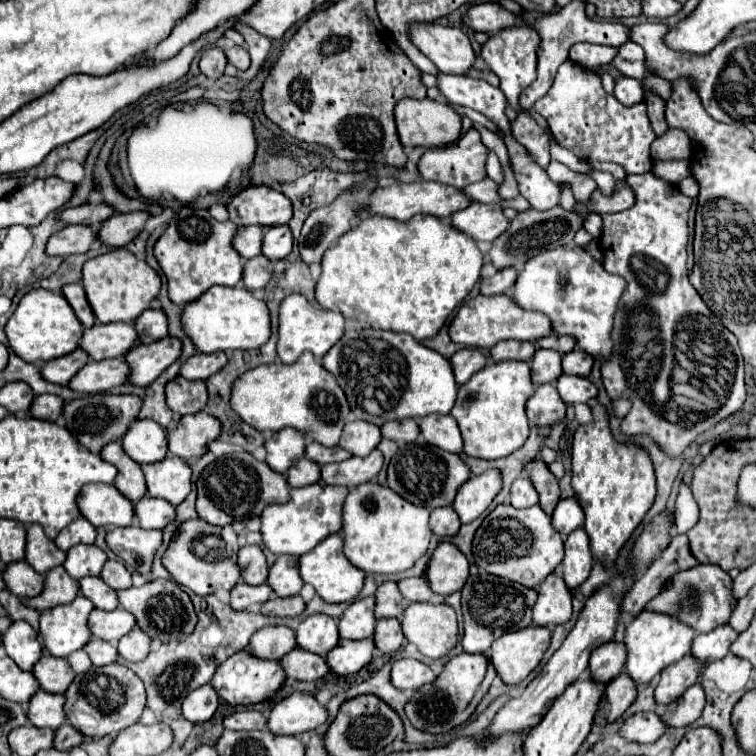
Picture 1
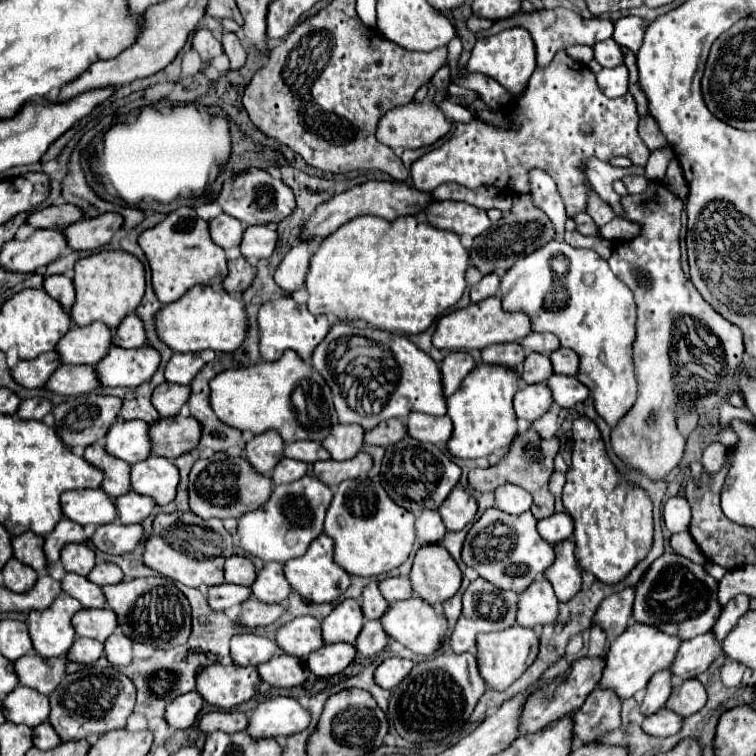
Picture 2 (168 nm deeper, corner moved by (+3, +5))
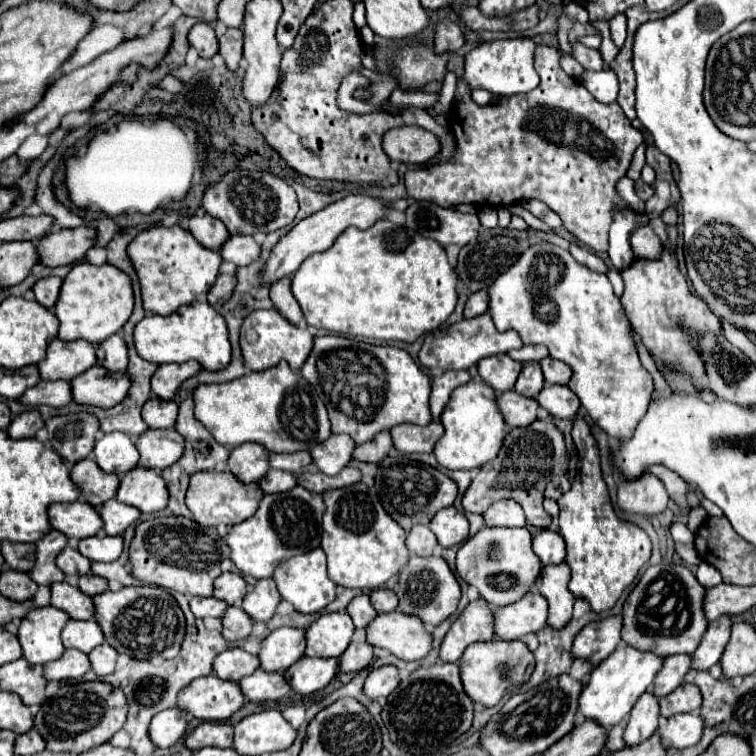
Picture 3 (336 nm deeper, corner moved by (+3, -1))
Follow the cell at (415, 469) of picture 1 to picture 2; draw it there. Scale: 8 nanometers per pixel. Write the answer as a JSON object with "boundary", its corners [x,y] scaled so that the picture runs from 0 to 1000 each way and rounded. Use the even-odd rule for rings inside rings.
{"boundary":[[[537,575],[524,589],[511,591],[511,602],[505,610],[505,644],[526,668],[553,681],[558,673],[579,673],[595,649],[606,642],[608,618],[595,607],[595,602],[577,589],[563,589],[550,583],[548,578]]]}

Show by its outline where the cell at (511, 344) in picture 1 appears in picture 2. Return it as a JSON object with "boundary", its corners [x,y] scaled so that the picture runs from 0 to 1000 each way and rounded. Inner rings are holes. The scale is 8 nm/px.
{"boundary":[[[677,451],[677,454],[653,454],[646,456],[643,462],[638,462],[638,475],[640,480],[648,483],[667,483],[667,485],[688,485],[693,478],[693,462],[688,454]]]}

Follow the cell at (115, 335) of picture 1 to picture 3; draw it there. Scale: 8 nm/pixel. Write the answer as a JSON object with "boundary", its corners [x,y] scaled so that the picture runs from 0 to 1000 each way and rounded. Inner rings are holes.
{"boundary":[[[71,448],[61,462],[61,472],[50,480],[50,493],[58,504],[93,504],[98,496],[106,496],[122,483],[124,459],[119,459],[119,454],[108,454],[108,448],[98,454],[82,454],[79,448]]]}

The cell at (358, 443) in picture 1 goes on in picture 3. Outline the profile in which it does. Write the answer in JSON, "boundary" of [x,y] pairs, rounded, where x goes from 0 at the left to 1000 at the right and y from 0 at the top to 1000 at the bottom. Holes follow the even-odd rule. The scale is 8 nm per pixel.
{"boundary":[[[437,575],[431,583],[410,594],[413,612],[421,623],[431,628],[444,628],[452,618],[463,612],[468,591],[471,589],[460,575]]]}

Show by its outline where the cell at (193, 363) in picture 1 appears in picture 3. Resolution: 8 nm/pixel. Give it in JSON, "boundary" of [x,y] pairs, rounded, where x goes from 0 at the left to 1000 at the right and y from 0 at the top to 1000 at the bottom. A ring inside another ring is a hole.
{"boundary":[[[225,480],[220,485],[209,485],[198,501],[201,520],[217,530],[225,530],[230,525],[230,517],[238,512],[238,507],[259,496],[265,488],[267,485],[262,485],[262,480],[233,480],[233,483]]]}

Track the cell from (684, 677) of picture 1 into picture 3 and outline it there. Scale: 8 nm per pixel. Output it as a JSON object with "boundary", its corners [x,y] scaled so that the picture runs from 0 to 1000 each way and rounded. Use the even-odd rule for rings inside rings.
{"boundary":[[[854,914],[854,919],[849,919],[839,933],[839,940],[833,940],[833,951],[825,964],[825,985],[839,988],[860,978],[868,970],[870,951],[870,922]]]}

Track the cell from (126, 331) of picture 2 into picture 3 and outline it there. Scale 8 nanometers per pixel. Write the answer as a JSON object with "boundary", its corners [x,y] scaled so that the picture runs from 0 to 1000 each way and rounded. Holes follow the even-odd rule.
{"boundary":[[[148,443],[146,448],[135,451],[127,462],[127,480],[146,493],[156,493],[167,488],[169,480],[169,462],[159,443]]]}

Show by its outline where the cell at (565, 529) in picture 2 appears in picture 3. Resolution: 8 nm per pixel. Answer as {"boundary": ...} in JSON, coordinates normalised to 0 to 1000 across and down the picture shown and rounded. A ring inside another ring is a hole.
{"boundary":[[[717,700],[704,713],[704,729],[712,734],[714,745],[722,750],[722,747],[738,747],[738,745],[743,745],[749,724],[746,724],[743,710],[738,705]]]}

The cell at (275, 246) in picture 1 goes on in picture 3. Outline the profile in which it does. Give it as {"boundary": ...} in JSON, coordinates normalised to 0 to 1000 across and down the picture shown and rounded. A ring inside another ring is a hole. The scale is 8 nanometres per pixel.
{"boundary":[[[310,311],[304,313],[294,329],[291,337],[296,345],[304,345],[310,351],[331,351],[344,337],[344,324],[331,311]]]}

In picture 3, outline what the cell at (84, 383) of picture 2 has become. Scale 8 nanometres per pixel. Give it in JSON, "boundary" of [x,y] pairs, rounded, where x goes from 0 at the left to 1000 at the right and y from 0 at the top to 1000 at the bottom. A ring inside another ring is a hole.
{"boundary":[[[53,504],[45,512],[34,515],[29,525],[24,525],[24,533],[50,538],[50,536],[66,536],[66,538],[85,538],[93,533],[93,509],[90,507],[66,507]]]}

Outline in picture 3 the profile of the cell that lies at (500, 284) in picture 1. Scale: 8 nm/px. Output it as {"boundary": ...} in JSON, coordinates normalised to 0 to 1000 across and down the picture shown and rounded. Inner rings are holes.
{"boundary":[[[632,385],[627,390],[622,390],[616,406],[614,406],[614,422],[624,422],[632,419],[638,414],[646,411],[646,388],[643,385]]]}

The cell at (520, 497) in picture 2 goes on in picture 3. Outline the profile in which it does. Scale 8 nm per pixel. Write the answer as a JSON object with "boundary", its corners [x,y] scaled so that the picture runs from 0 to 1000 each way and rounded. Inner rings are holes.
{"boundary":[[[677,660],[651,665],[640,679],[643,697],[696,697],[696,684],[690,681],[690,671]]]}

